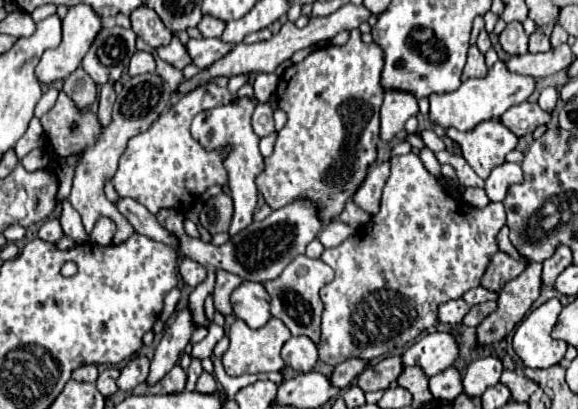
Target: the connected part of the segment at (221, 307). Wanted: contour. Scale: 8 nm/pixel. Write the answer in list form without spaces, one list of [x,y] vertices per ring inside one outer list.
[[[217,269],[217,283],[215,283],[215,291],[213,291],[213,297],[215,297],[215,309],[221,311],[223,315],[231,315],[233,309],[231,309],[231,293],[235,287],[241,285],[241,277],[233,275],[233,273],[227,273],[223,269]]]

